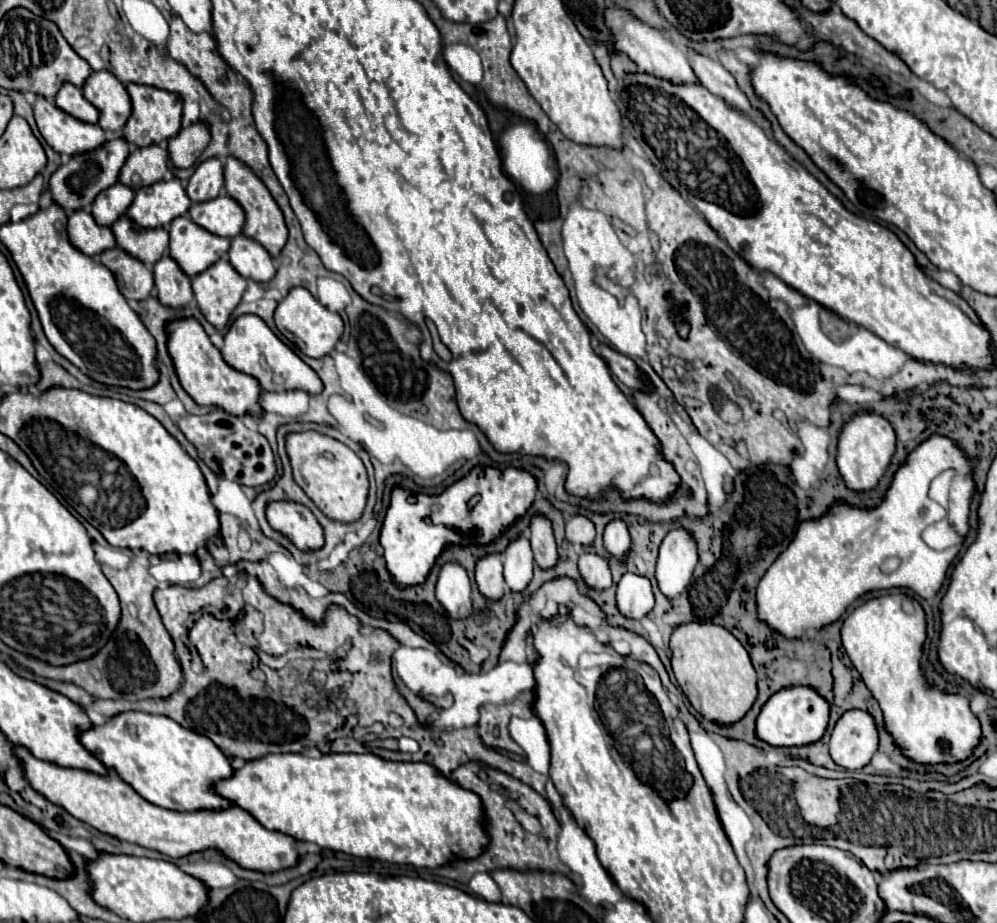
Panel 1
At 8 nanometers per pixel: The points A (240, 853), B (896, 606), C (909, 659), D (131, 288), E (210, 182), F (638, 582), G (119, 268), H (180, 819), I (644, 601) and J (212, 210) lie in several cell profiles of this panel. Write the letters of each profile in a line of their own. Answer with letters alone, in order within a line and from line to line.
A H
B C
D G
E
F I
J

